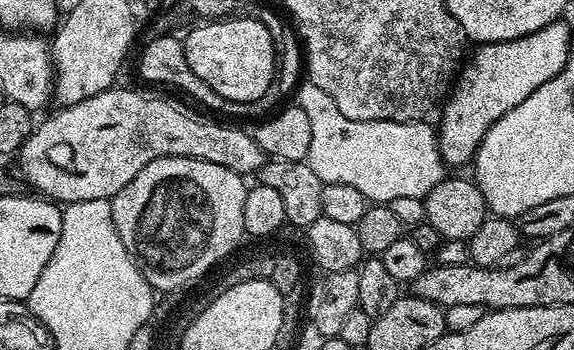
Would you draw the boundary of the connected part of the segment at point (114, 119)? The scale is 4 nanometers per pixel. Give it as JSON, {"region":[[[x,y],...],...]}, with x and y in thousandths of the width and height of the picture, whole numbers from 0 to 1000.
{"region":[[[199,249],[172,271],[159,271],[159,283],[145,283],[145,294],[115,300],[101,309],[78,349],[59,366],[54,389],[44,400],[33,440],[37,494],[73,566],[94,580],[118,580],[145,569],[195,569],[256,466],[279,449],[338,449],[361,466],[382,466],[382,477],[395,477],[422,500],[446,497],[462,469],[462,434],[444,409],[439,377],[411,369],[406,357],[383,357],[378,346],[362,346],[355,320],[345,317],[334,297],[321,286],[307,289],[301,277],[279,277],[279,263],[244,266],[239,254],[209,254]]]}

